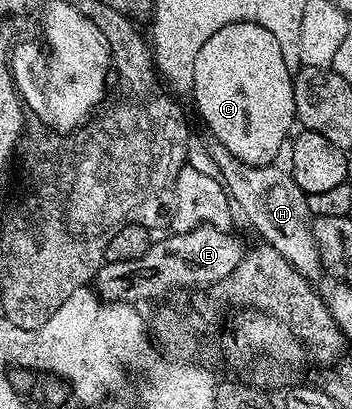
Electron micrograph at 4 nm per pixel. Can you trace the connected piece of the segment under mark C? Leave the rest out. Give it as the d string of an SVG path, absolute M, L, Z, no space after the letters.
M231 23L218 29L218 33L214 33L214 37L210 37L210 41L202 45L202 49L198 49L198 58L194 60L194 81L190 99L196 102L196 111L200 114L201 121L208 126L209 133L216 138L215 142L219 146L246 165L267 167L279 160L276 158L279 157L280 150L283 147L285 150L293 134L292 123L294 127L297 122L293 78L294 74L286 69L282 45L278 45L270 29L262 29L262 25L257 23Z

